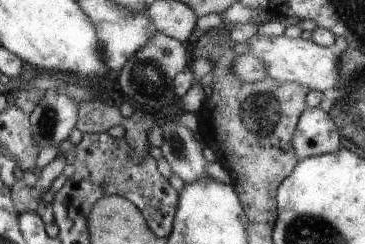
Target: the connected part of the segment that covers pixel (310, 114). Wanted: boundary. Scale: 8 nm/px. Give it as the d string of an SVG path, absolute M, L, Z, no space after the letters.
M308 107L302 113L292 142L299 161L339 152L343 148L338 127L329 114L318 107Z

